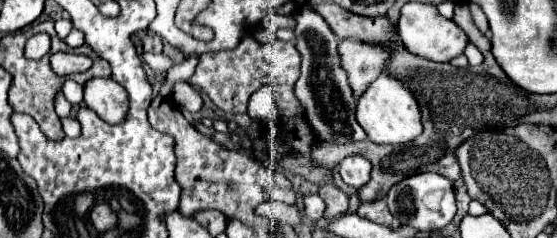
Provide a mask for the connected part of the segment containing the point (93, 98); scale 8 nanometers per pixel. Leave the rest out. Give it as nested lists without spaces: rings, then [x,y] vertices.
[[[90,79],[84,85],[84,103],[110,125],[118,125],[126,119],[128,95],[114,79]]]

